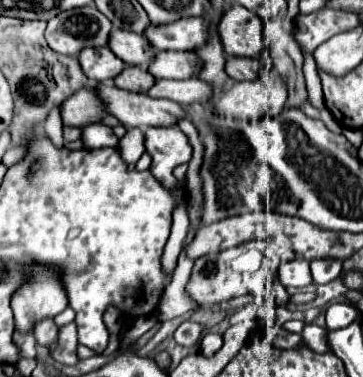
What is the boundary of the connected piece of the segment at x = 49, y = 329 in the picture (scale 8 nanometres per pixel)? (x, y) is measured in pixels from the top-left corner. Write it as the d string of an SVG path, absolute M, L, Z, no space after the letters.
M43 318L35 324L35 338L41 346L45 348L53 348L55 340L57 340L57 324L53 322L53 318Z

